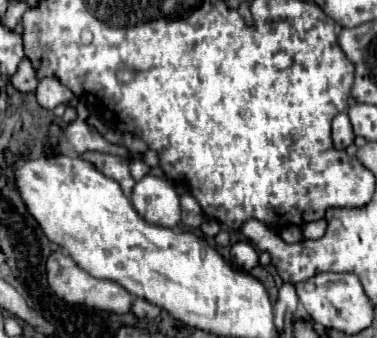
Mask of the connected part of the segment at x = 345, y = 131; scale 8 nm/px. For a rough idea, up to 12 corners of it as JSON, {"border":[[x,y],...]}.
{"border":[[346,113],[332,121],[332,139],[338,149],[354,143],[352,123]]}

